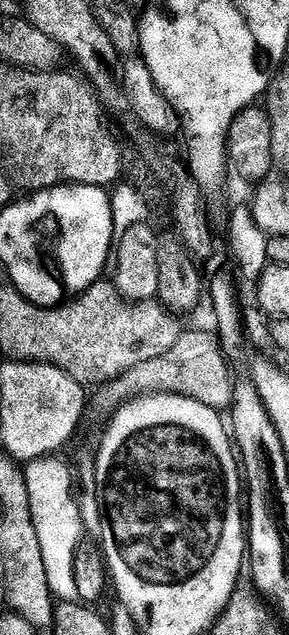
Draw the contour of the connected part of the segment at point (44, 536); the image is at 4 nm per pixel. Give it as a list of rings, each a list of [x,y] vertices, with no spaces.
[[[49,455],[31,462],[28,483],[30,511],[34,515],[34,539],[41,544],[42,558],[52,596],[61,602],[71,602],[77,596],[76,564],[81,552],[80,540],[84,537],[85,518],[77,505],[74,492],[74,469],[56,455]]]

